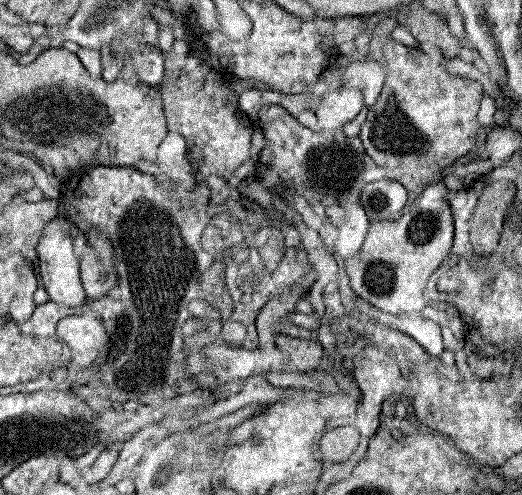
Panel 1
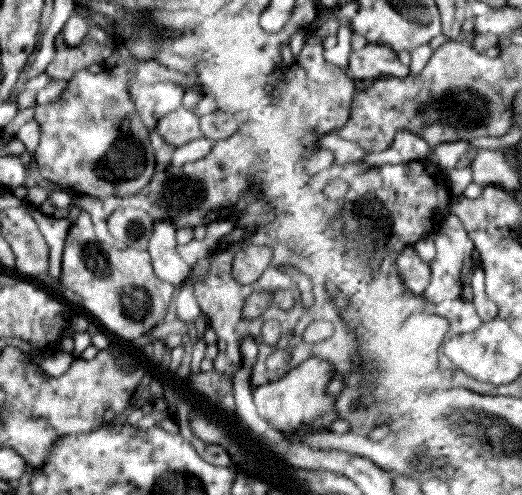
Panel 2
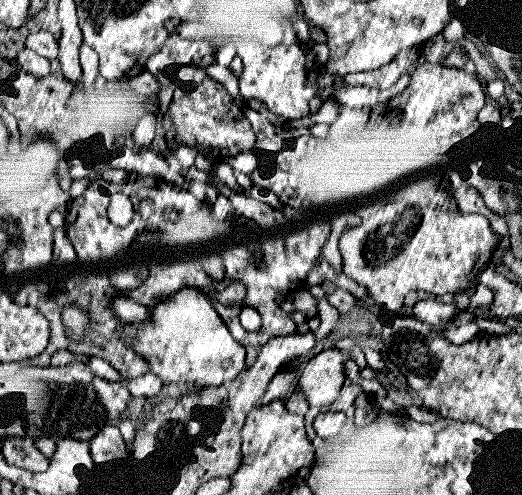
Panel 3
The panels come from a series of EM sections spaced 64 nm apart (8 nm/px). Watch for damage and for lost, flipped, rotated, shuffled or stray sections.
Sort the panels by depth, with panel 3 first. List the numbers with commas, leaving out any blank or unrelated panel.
3, 2, 1

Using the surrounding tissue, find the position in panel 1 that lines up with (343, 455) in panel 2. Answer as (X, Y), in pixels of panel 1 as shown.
(165, 418)

